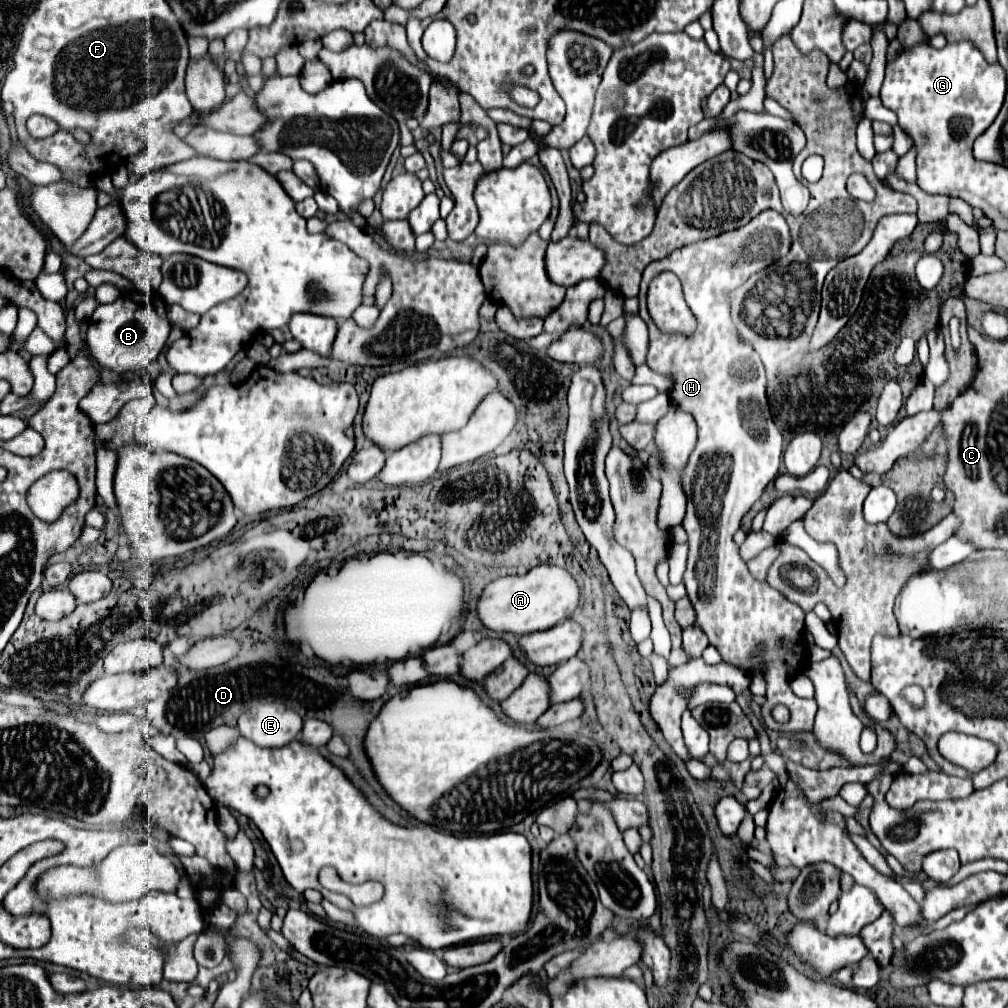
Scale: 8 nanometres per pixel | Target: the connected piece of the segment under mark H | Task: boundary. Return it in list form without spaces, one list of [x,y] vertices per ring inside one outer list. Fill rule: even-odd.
[[[773,209],[761,211],[745,227],[681,247],[663,261],[649,263],[643,271],[639,315],[649,325],[647,365],[671,379],[671,387],[667,389],[671,403],[691,413],[697,423],[697,445],[681,471],[681,485],[687,497],[683,527],[689,535],[689,559],[683,583],[691,599],[683,597],[675,607],[675,619],[685,629],[683,651],[689,653],[689,659],[699,659],[711,643],[725,663],[741,667],[749,675],[757,673],[757,665],[765,667],[767,693],[761,705],[765,725],[783,733],[807,733],[813,729],[817,703],[815,699],[797,697],[789,687],[791,679],[809,667],[809,653],[803,641],[805,613],[765,581],[753,579],[739,557],[739,547],[733,543],[733,533],[739,529],[743,515],[779,473],[783,435],[769,413],[763,363],[755,349],[739,337],[731,321],[727,293],[743,285],[753,273],[787,255],[789,247],[789,226],[783,215]],[[747,245],[749,253],[745,255],[743,247]],[[663,269],[673,271],[681,279],[685,301],[697,319],[697,329],[691,337],[663,333],[647,311],[647,285]],[[759,643],[765,647],[757,653],[759,659],[755,661],[753,647]],[[777,703],[787,705],[791,711],[787,725],[779,725],[771,717],[771,707]]]

